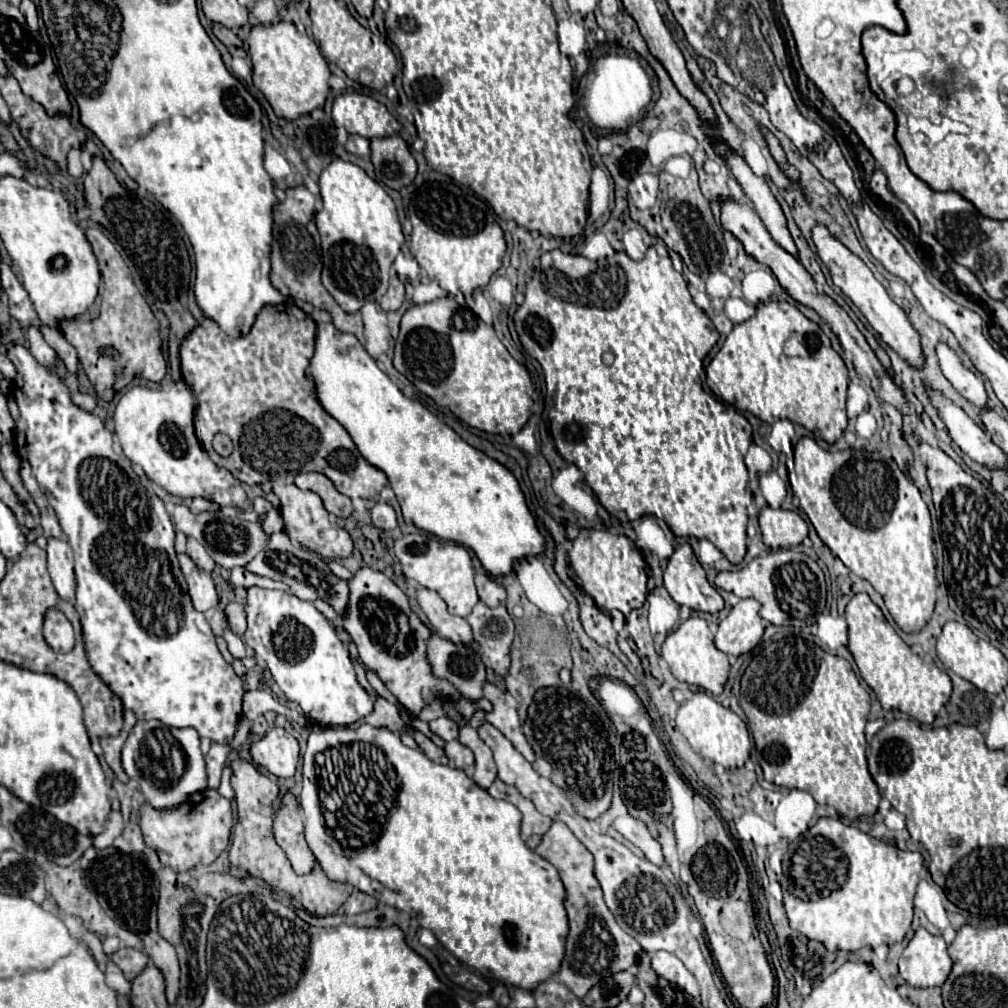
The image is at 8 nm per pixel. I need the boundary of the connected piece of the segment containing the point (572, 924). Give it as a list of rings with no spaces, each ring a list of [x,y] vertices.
[[[555,822],[549,828],[547,836],[543,836],[535,852],[559,870],[561,880],[567,888],[565,908],[569,912],[569,938],[567,938],[565,960],[555,978],[567,984],[567,988],[571,988],[571,992],[575,992],[575,996],[583,1000],[583,996],[599,980],[615,972],[629,970],[641,956],[643,948],[635,938],[631,938],[625,930],[621,930],[615,918],[611,916],[609,908],[603,902],[601,886],[593,872],[593,864],[595,864],[593,854],[575,838],[575,834],[563,822]]]

